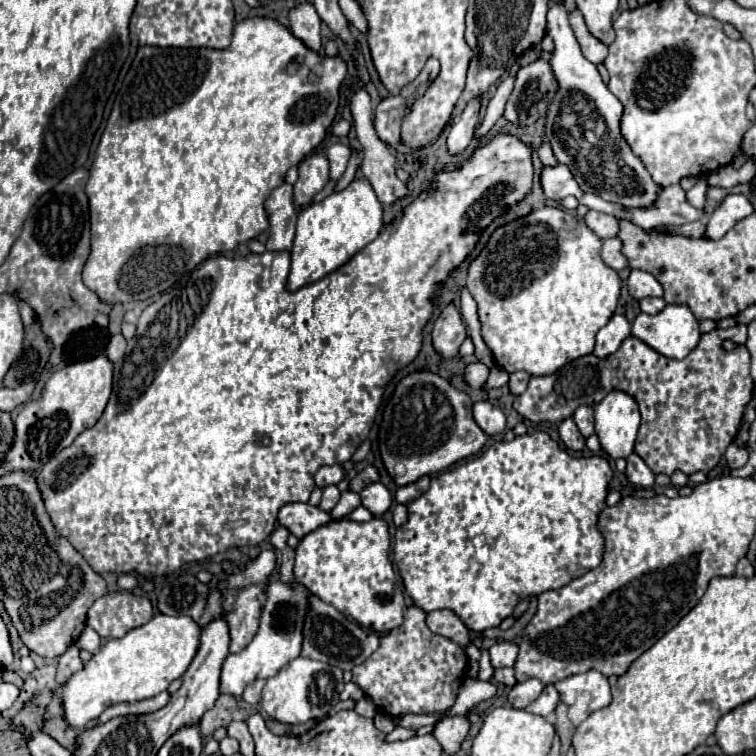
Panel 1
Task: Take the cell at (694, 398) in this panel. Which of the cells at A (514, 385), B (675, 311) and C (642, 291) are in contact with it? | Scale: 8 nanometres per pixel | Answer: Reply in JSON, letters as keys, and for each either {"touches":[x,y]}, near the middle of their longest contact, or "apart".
{"A":{"touches":[525,389]},"B":{"touches":[661,353]},"C":"apart"}

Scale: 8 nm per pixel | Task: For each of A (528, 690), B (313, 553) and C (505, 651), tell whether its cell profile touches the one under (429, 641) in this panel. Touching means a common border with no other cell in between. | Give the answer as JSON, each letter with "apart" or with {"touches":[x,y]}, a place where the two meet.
{"A":"apart","B":{"touches":[398,626]},"C":"apart"}

